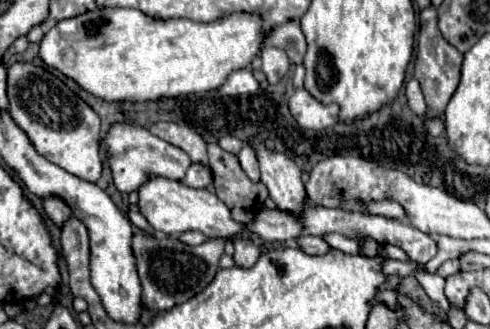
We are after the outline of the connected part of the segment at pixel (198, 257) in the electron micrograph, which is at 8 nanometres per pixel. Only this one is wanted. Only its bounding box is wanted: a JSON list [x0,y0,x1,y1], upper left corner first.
[132,232,228,312]

